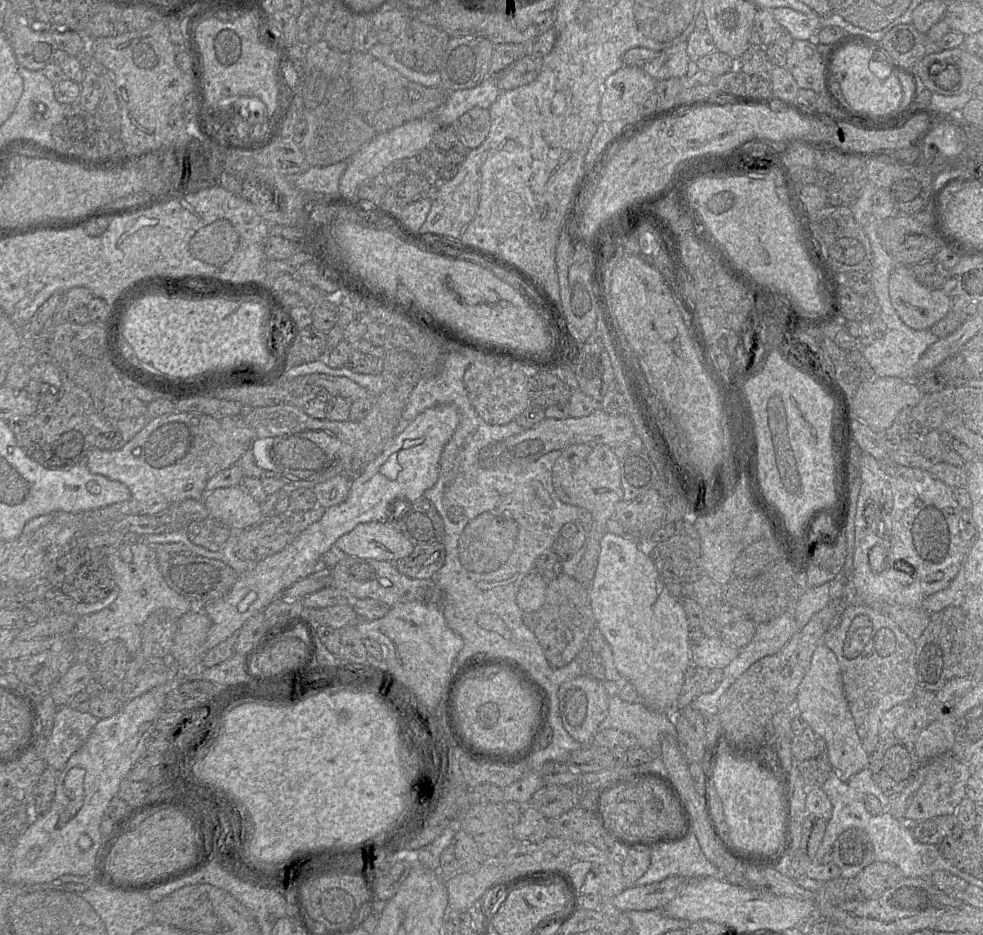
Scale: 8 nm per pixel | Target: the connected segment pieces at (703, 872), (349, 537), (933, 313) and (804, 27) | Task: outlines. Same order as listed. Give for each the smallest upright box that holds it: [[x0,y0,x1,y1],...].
[[635,829,720,886],[335,522,415,562],[889,265,952,330],[772,7,821,40]]

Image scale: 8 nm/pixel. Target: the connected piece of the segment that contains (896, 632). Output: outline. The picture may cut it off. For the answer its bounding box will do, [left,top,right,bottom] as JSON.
[823,604,917,755]

